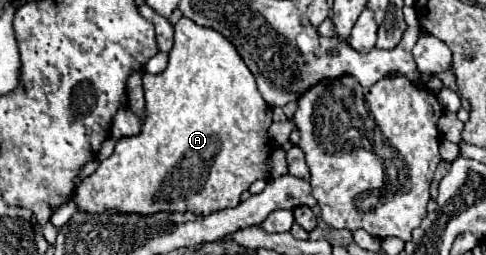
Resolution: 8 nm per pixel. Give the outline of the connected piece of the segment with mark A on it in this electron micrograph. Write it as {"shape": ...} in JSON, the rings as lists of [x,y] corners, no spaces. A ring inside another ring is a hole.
{"shape":[[[181,17],[175,25],[175,45],[169,53],[169,65],[159,75],[143,75],[147,117],[137,137],[117,141],[109,159],[89,175],[75,191],[75,203],[81,211],[99,213],[103,209],[121,213],[151,215],[157,211],[193,211],[209,215],[239,205],[239,195],[257,179],[269,177],[267,159],[271,143],[267,129],[273,123],[271,107],[257,91],[257,83],[241,55],[219,31],[201,27]]]}

